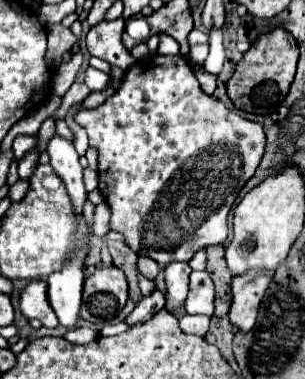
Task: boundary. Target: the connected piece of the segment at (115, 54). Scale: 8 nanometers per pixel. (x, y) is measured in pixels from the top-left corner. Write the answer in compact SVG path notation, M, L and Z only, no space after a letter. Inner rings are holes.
M123 19L101 21L99 25L91 27L91 31L87 33L87 49L93 57L107 61L119 67L121 71L127 71L135 63L135 59L131 57L131 53L125 49L121 41L123 29L125 29Z

